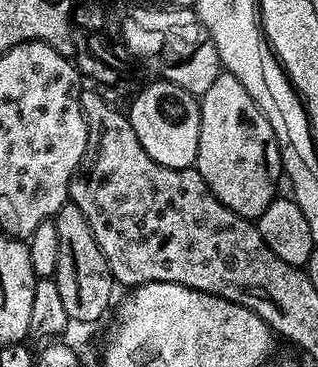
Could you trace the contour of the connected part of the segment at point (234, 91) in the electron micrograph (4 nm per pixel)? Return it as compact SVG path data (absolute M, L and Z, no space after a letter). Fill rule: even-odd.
M220 73L216 81L212 81L212 86L208 88L208 93L200 97L198 105L200 109L200 145L198 146L198 158L196 169L200 177L212 189L212 193L232 213L251 221L257 221L268 209L268 205L279 194L278 178L281 180L284 175L282 166L282 151L278 147L278 138L268 121L268 117L258 108L252 93L236 81L236 77L229 73Z

